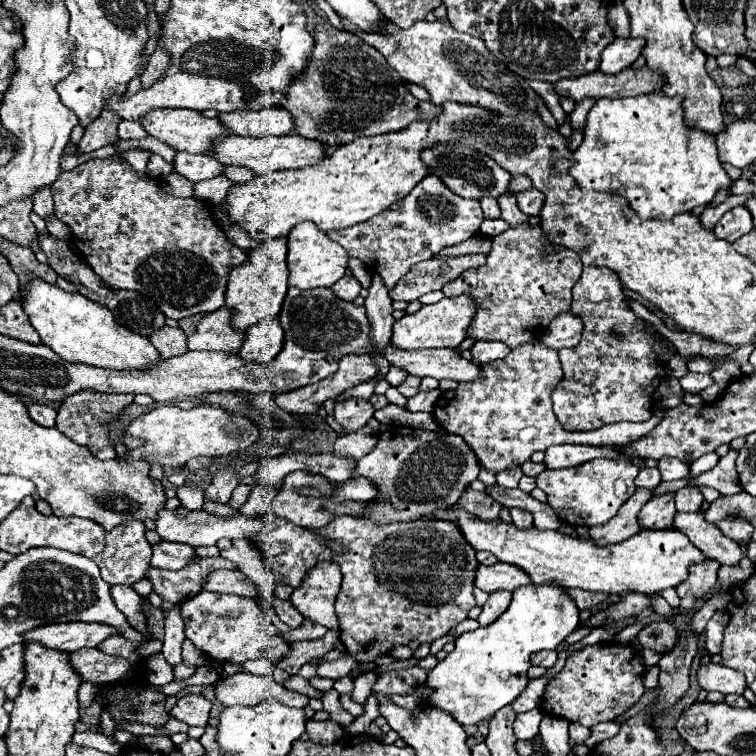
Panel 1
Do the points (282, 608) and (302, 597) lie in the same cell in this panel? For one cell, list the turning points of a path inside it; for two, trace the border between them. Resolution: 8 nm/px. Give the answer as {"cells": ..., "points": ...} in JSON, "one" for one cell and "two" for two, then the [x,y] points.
{"cells":"two","points":[[289,600],[292,602],[292,605],[305,617],[305,619]]}

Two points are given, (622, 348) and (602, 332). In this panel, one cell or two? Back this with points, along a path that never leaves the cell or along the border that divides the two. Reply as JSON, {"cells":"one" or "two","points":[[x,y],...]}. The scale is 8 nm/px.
{"cells":"one","points":[[611,340]]}

